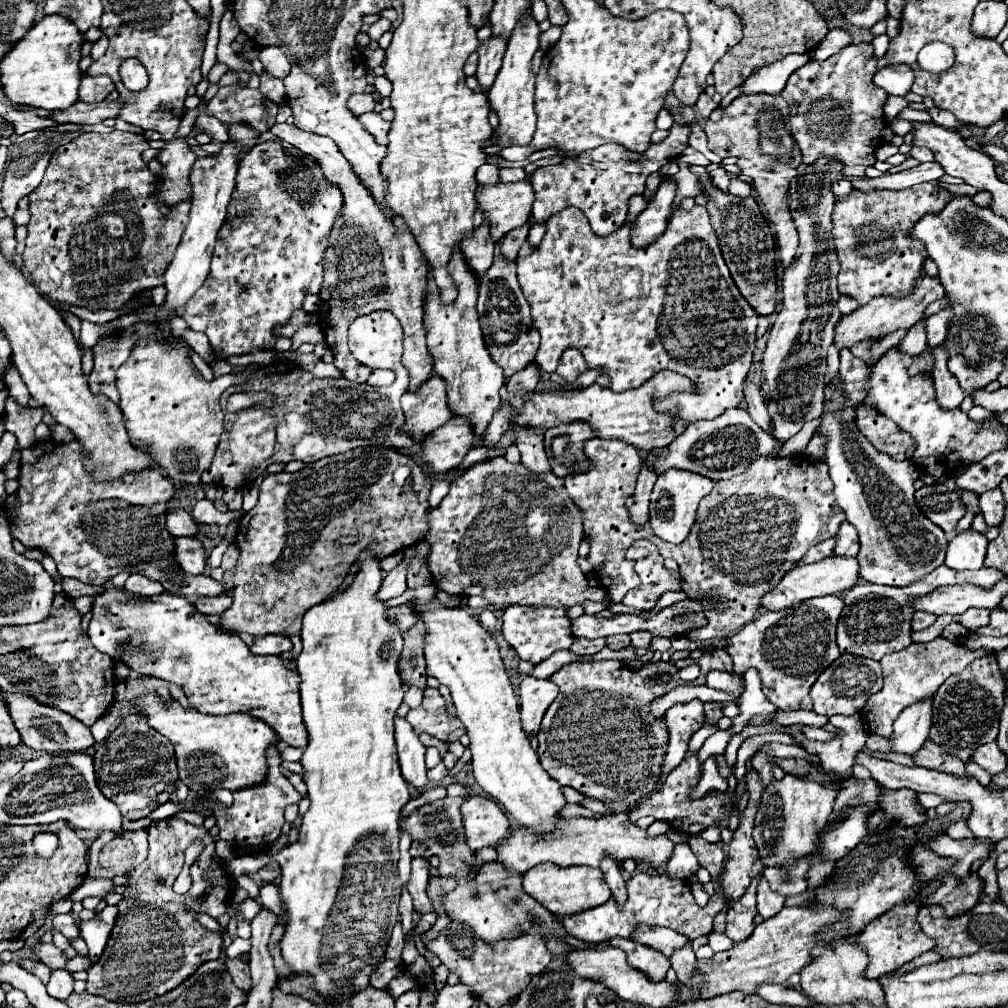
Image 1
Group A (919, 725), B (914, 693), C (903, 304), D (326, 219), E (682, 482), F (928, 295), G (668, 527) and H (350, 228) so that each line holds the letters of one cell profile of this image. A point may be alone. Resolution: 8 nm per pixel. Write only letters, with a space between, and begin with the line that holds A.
A
B
C F
D
E G
H

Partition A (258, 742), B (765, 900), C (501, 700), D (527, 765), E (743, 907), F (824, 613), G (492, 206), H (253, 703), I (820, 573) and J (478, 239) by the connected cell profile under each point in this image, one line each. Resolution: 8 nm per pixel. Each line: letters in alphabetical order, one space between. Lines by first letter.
A
B
C D
E
F
G
H
I
J

